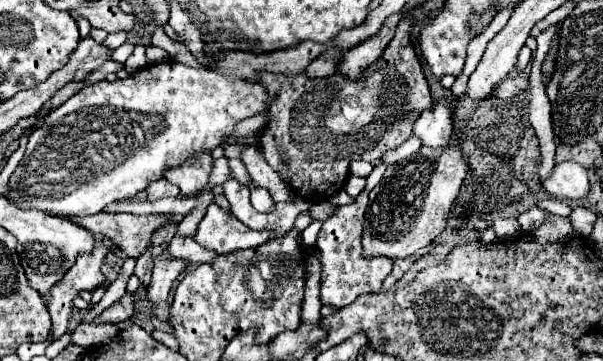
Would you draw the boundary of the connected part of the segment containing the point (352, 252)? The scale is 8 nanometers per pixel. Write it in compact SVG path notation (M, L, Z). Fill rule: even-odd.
M363 191L355 203L335 207L335 213L323 221L315 247L319 249L321 263L321 303L329 307L345 307L363 293L381 289L383 279L391 273L393 263L387 259L363 259L359 235L363 231L363 215L367 207L367 191Z

